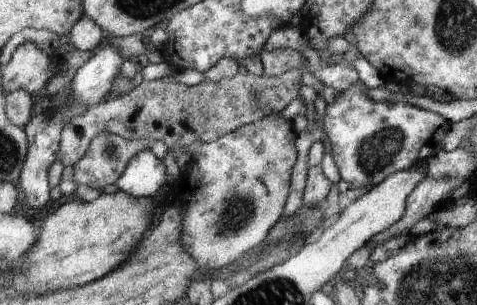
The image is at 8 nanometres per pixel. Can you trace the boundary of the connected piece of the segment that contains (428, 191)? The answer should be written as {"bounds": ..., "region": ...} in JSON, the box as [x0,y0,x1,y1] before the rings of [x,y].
{"bounds":[374,177,461,246],"region":[[[425,177],[417,188],[407,196],[404,214],[389,229],[378,233],[374,237],[374,245],[380,246],[391,238],[401,236],[403,231],[411,229],[417,221],[427,218],[437,205],[448,199],[448,193],[461,182],[461,178],[441,178],[435,180]]]}

